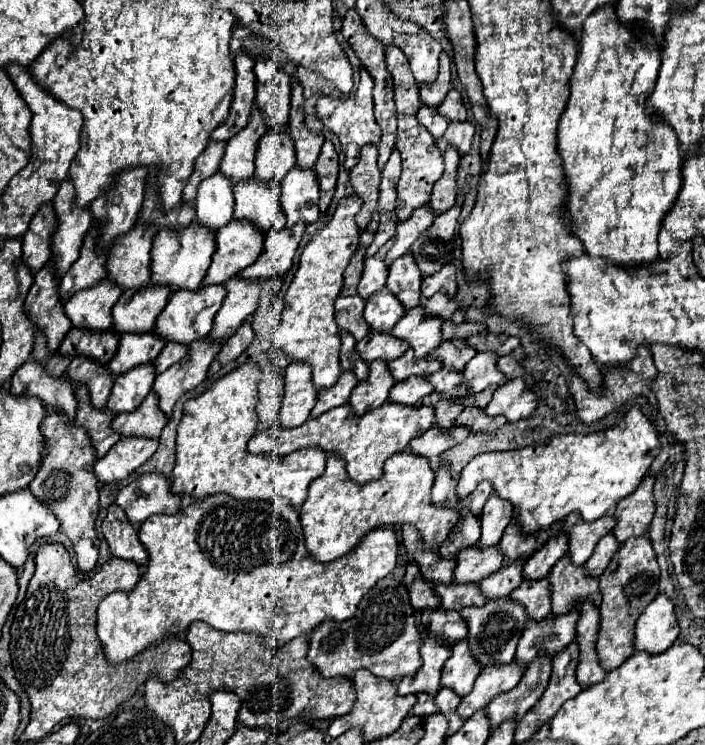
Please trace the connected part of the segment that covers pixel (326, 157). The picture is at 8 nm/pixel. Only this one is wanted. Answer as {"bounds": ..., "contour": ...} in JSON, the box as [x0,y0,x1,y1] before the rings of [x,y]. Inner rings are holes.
{"bounds":[314,141,338,213],"contour":[[[324,141],[324,147],[320,151],[314,171],[320,183],[320,211],[326,213],[336,189],[336,179],[338,179],[338,153],[332,141]]]}

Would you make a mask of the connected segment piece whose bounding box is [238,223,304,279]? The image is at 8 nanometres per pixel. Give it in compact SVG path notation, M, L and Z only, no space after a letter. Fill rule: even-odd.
M296 223L294 227L272 229L266 235L266 245L256 263L238 273L242 279L266 279L272 275L286 275L292 267L292 259L298 249L298 241L302 239L304 225Z

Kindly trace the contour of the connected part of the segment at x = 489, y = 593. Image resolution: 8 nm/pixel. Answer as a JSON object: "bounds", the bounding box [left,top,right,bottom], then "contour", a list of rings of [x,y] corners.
{"bounds":[480,563,524,599],"contour":[[[512,563],[512,567],[502,567],[496,575],[488,575],[488,579],[482,579],[480,587],[482,587],[486,599],[498,599],[498,597],[510,595],[522,581],[520,567],[524,567],[524,565]]]}

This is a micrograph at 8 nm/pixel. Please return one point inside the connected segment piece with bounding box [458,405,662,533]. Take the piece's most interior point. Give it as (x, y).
(590, 473)

